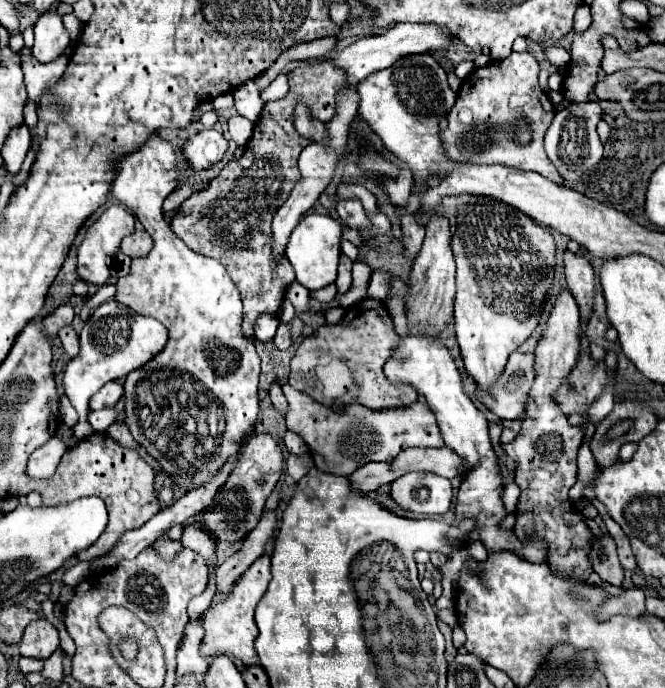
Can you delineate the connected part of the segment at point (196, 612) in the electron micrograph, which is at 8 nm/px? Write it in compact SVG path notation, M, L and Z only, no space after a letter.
M209 584L207 588L201 595L198 595L192 598L187 607L187 613L190 620L199 619L201 614L208 609L210 603L212 601L213 596L215 595L216 590L212 590L209 588Z

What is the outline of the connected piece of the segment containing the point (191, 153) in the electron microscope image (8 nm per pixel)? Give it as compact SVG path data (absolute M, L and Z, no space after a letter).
M204 129L184 143L182 153L188 167L194 173L198 173L222 161L226 149L228 149L228 141L224 139L222 133L218 133L216 129Z

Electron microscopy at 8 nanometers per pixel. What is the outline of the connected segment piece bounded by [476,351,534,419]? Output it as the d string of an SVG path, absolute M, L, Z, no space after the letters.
M512 353L502 375L488 393L476 389L480 403L500 419L516 419L526 409L526 397L534 383L534 353Z

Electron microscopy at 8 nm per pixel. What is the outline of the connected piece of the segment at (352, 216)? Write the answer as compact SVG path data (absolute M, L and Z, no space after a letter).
M338 201L336 211L340 215L340 221L356 231L360 231L362 227L368 225L366 211L362 205L358 205L358 201Z

